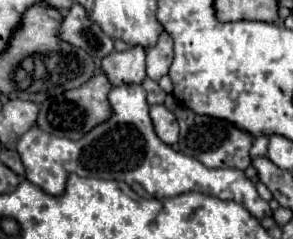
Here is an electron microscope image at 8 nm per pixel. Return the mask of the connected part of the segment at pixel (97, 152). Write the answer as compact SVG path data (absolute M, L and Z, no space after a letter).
M140 84L114 86L108 92L108 102L112 106L112 116L100 126L94 126L80 140L58 138L54 134L42 132L38 126L32 126L16 142L16 150L26 168L26 178L32 184L40 186L44 192L58 196L64 192L68 174L74 172L78 176L88 176L98 180L120 180L130 184L134 190L142 186L146 194L154 198L172 198L184 192L200 192L200 194L216 196L220 200L234 200L242 204L258 220L272 216L268 202L258 196L256 186L252 184L252 180L246 178L242 170L206 168L200 160L180 154L174 148L166 146L152 128L146 94Z

